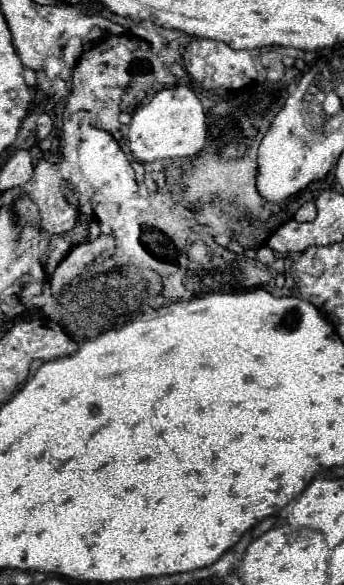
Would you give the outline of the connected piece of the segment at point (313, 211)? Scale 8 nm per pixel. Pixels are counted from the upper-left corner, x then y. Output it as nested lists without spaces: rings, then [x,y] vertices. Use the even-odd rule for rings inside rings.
[[[307,202],[307,204],[303,204],[303,206],[297,210],[295,220],[305,222],[305,220],[313,220],[315,216],[317,216],[317,206],[315,206],[315,202]]]

